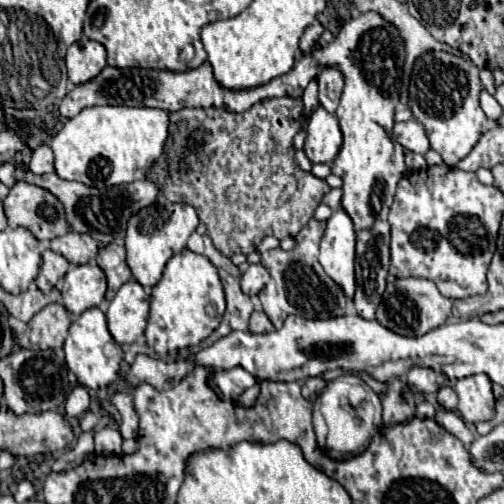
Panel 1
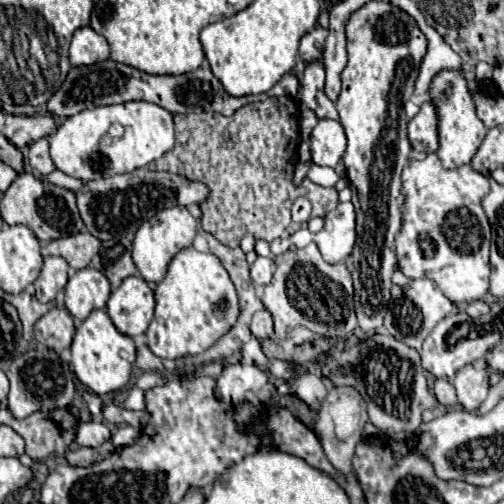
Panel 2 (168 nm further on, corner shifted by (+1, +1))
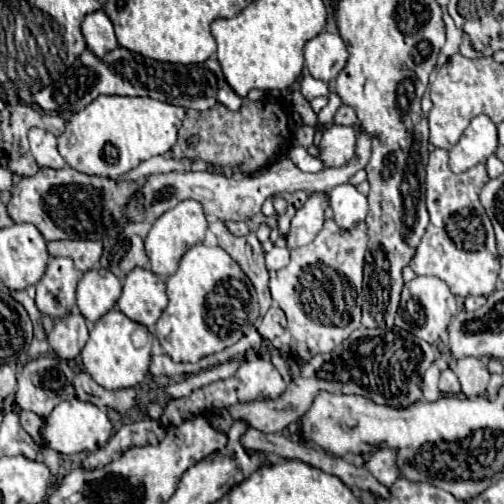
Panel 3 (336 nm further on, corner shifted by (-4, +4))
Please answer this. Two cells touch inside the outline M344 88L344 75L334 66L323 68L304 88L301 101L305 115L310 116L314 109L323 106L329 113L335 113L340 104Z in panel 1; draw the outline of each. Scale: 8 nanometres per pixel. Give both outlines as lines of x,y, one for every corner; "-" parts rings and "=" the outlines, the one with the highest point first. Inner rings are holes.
334,66
323,68
317,75
320,105
329,113
335,113
344,88
344,75
=
314,77
314,79
310,80
309,85
304,88
303,95
301,95
300,98
303,102
305,115
310,116
314,109
320,106
317,77

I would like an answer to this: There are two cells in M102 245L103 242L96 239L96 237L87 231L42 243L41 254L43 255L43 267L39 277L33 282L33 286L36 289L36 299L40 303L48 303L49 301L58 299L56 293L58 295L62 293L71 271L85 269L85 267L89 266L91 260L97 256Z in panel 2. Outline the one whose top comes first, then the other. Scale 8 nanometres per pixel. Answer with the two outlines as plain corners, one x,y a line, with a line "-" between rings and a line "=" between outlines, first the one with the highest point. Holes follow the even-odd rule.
83,231
42,243
43,256
59,256
66,260
71,271
85,269
97,256
103,242
90,232
=
43,256
43,267
39,277
33,282
36,289
36,299
40,303
56,300
65,288
69,279
71,268
66,260
59,256

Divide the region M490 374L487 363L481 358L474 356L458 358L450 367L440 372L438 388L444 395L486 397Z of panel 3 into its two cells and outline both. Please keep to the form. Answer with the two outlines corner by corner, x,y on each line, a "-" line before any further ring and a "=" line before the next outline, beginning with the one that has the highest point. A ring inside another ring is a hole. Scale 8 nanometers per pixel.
474,356
458,358
453,361
451,367
461,384
461,396
468,398
487,396
486,389
491,373
487,363
483,362
481,358
=
451,366
440,372
438,388
444,395
461,396
461,384
459,383
459,379
457,379
456,374
453,373

